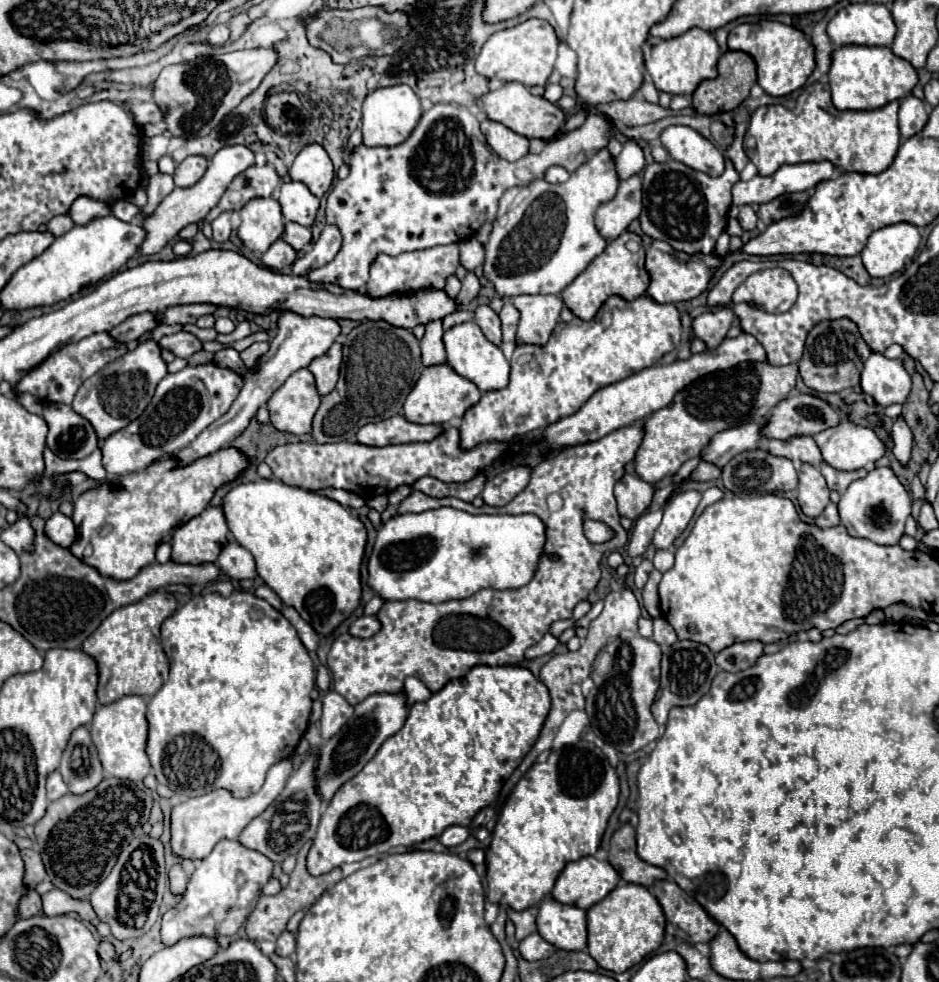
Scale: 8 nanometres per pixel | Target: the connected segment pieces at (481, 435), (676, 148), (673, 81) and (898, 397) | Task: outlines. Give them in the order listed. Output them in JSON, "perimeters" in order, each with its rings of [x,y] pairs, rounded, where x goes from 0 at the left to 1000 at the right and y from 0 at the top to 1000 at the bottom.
{"perimeters":[[[[683,300],[681,304],[668,309],[661,302],[649,302],[638,319],[629,327],[619,327],[610,323],[606,329],[595,327],[583,351],[553,351],[544,364],[544,386],[542,392],[534,398],[514,400],[512,408],[502,414],[491,427],[491,455],[493,459],[506,457],[510,451],[544,451],[551,445],[578,439],[583,433],[591,431],[597,425],[610,423],[636,396],[657,390],[683,376],[698,372],[706,362],[721,357],[725,349],[725,319],[717,309],[704,311]]],[[[710,129],[702,142],[719,164],[732,166],[732,170],[740,170],[740,174],[753,174],[753,178],[770,176],[772,160],[757,144],[753,144],[736,129]]],[[[738,27],[723,38],[717,38],[698,46],[693,50],[693,56],[687,62],[687,70],[695,78],[695,85],[702,93],[708,93],[712,97],[736,97],[747,82],[764,78],[766,58],[768,58],[768,52],[759,34]]],[[[928,359],[917,378],[917,396],[928,402],[934,412],[947,414],[966,406],[970,384],[957,366],[949,368],[938,359]]]]}

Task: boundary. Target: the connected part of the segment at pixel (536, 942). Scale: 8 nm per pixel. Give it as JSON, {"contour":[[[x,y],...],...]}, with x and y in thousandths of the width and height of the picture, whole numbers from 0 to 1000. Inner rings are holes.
{"contour":[[[568,950],[553,960],[553,970],[561,979],[574,979],[574,977],[587,975],[591,970],[591,964],[580,956],[576,956],[574,950]]]}

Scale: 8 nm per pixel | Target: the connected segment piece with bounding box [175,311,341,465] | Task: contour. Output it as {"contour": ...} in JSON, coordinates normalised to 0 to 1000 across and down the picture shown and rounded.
{"contour":[[[310,317],[297,319],[297,337],[293,339],[293,343],[289,347],[289,355],[284,357],[282,364],[276,366],[276,374],[272,378],[263,378],[261,392],[259,392],[255,404],[250,406],[250,410],[246,412],[246,416],[237,425],[233,425],[229,431],[225,431],[201,455],[191,457],[186,461],[191,465],[191,469],[195,474],[199,474],[216,463],[223,463],[235,455],[242,455],[265,433],[265,429],[274,421],[276,412],[284,410],[284,406],[291,402],[291,398],[297,396],[310,380],[327,374],[335,364],[346,362],[348,355],[357,349],[361,339],[363,339],[363,333],[357,325],[321,323],[321,321],[310,319]]]}

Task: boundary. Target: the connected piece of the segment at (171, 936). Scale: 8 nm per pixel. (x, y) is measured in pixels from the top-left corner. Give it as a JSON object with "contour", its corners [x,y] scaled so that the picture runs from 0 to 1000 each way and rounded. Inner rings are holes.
{"contour":[[[233,856],[227,867],[210,881],[206,893],[199,899],[199,907],[188,920],[188,924],[174,932],[174,962],[184,964],[186,960],[191,960],[191,956],[208,952],[250,952],[265,934],[265,930],[272,926],[280,903],[291,891],[291,883],[293,879],[289,879],[289,875],[284,875],[276,867],[259,863],[255,856]]]}

